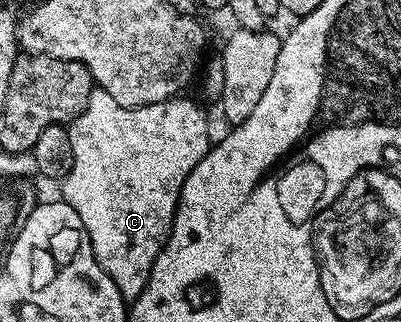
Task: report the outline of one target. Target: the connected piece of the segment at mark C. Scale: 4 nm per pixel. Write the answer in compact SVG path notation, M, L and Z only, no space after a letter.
M95 87L91 90L85 111L69 125L73 167L61 182L61 197L73 207L73 211L77 211L77 215L81 215L81 223L85 223L97 263L101 263L109 279L117 283L121 295L128 302L137 300L147 286L153 263L171 234L185 179L213 144L213 136L207 130L206 115L193 102L183 99L176 95L169 101L140 109L126 109L113 99L113 95Z

